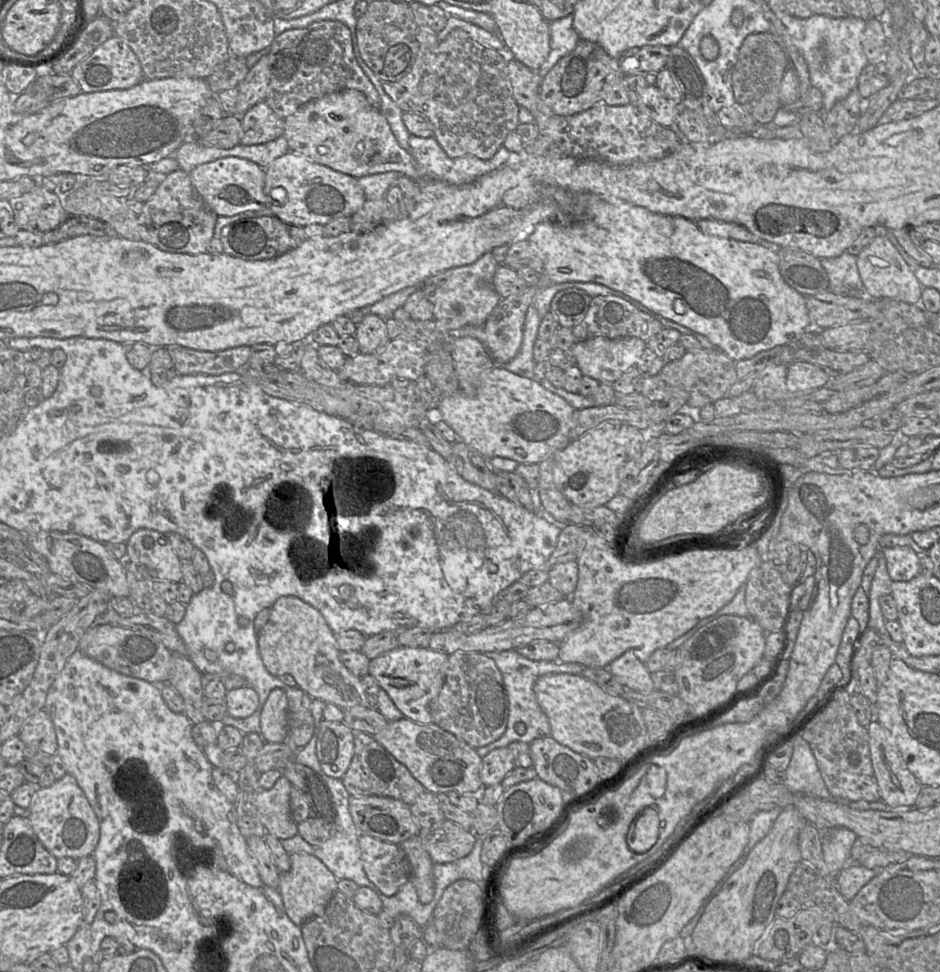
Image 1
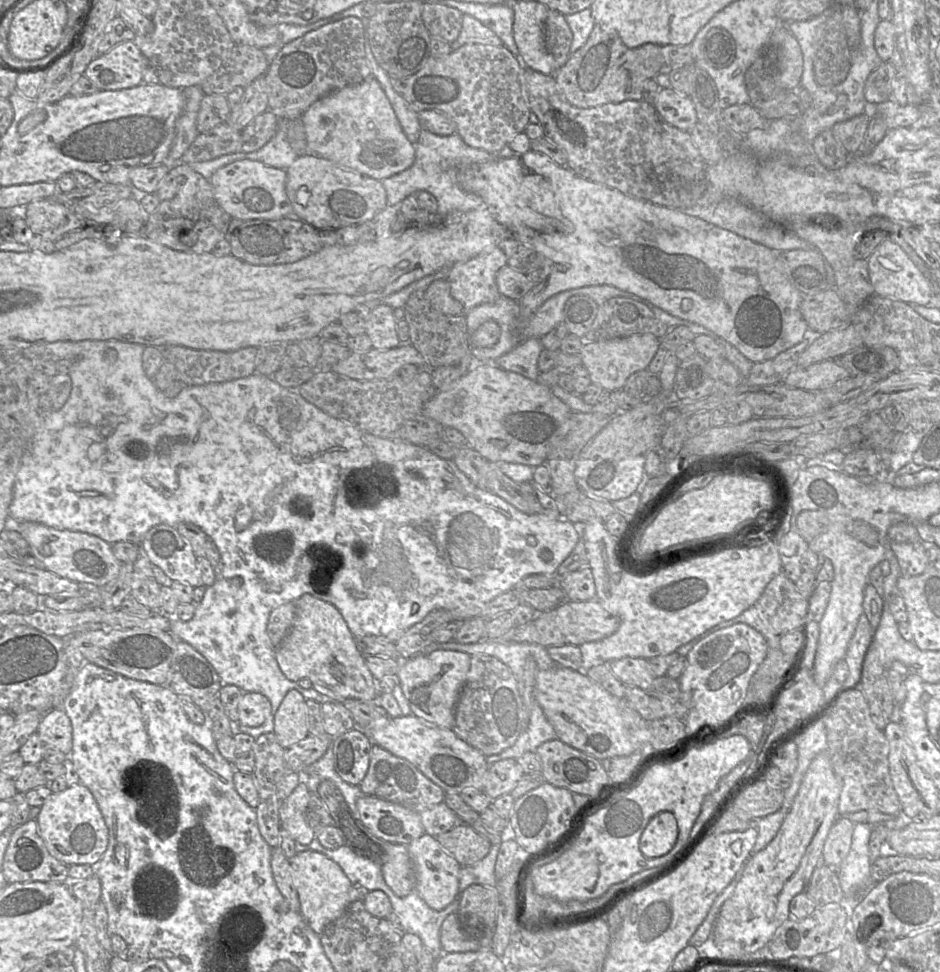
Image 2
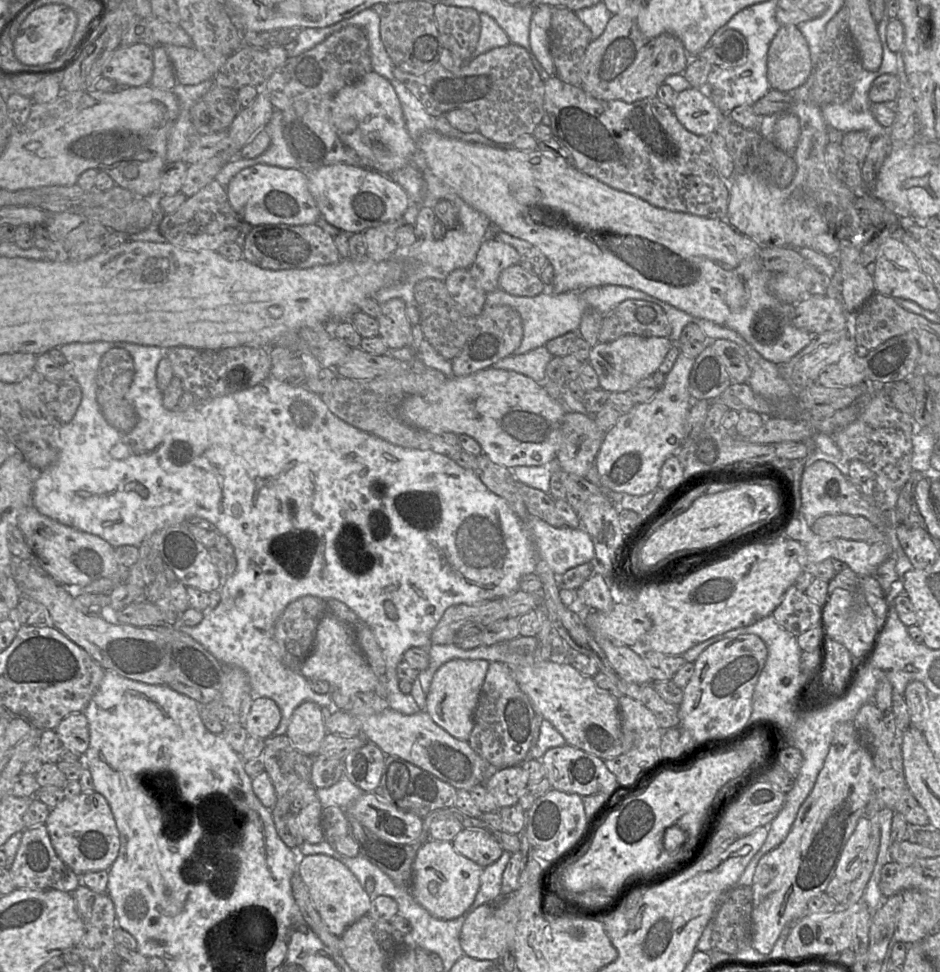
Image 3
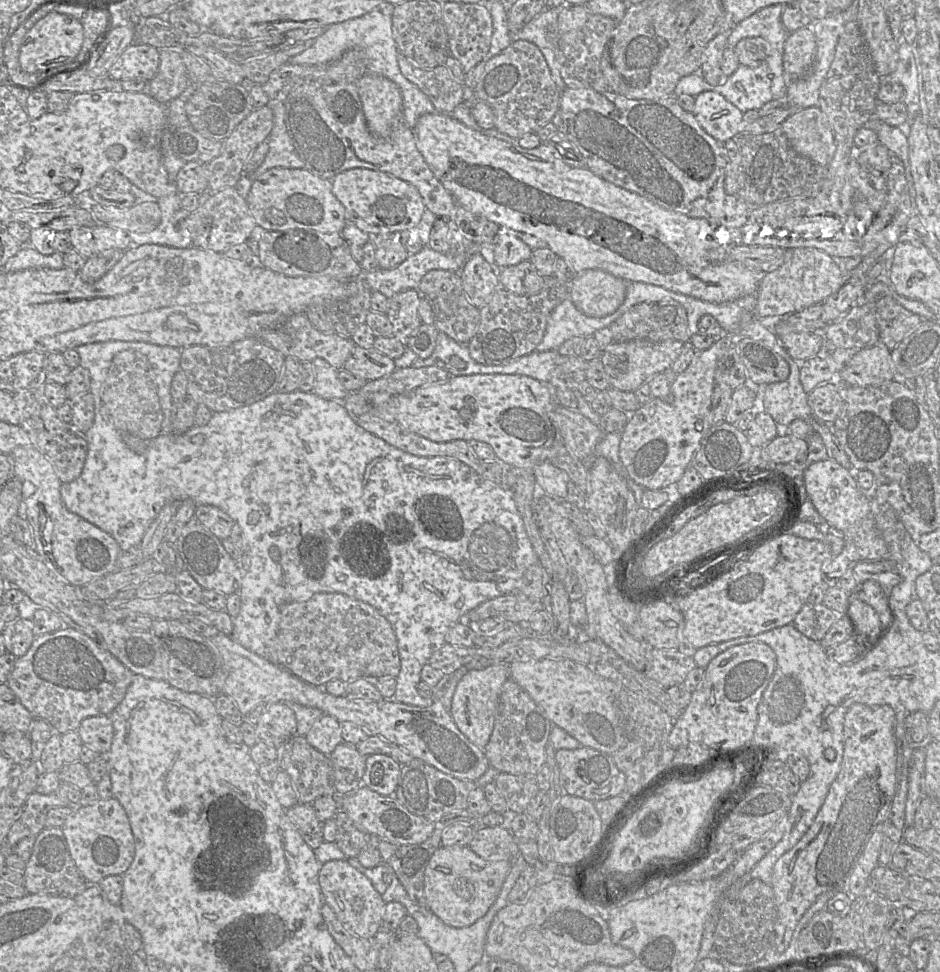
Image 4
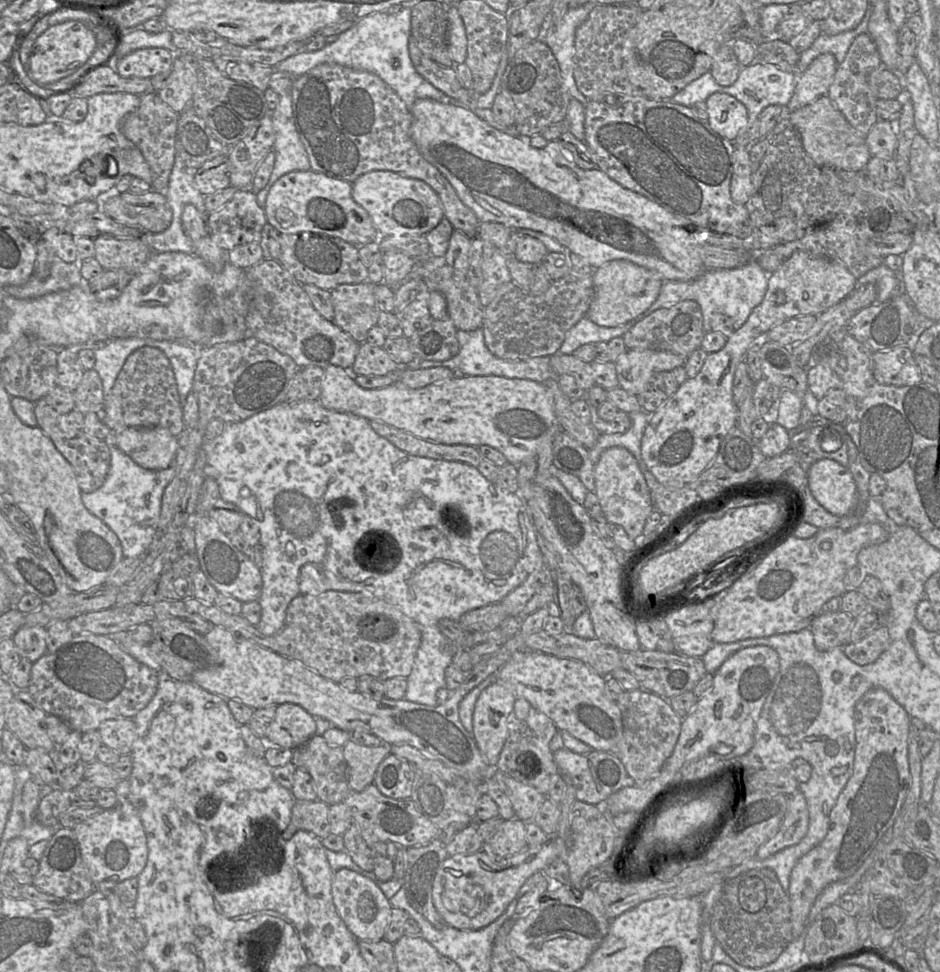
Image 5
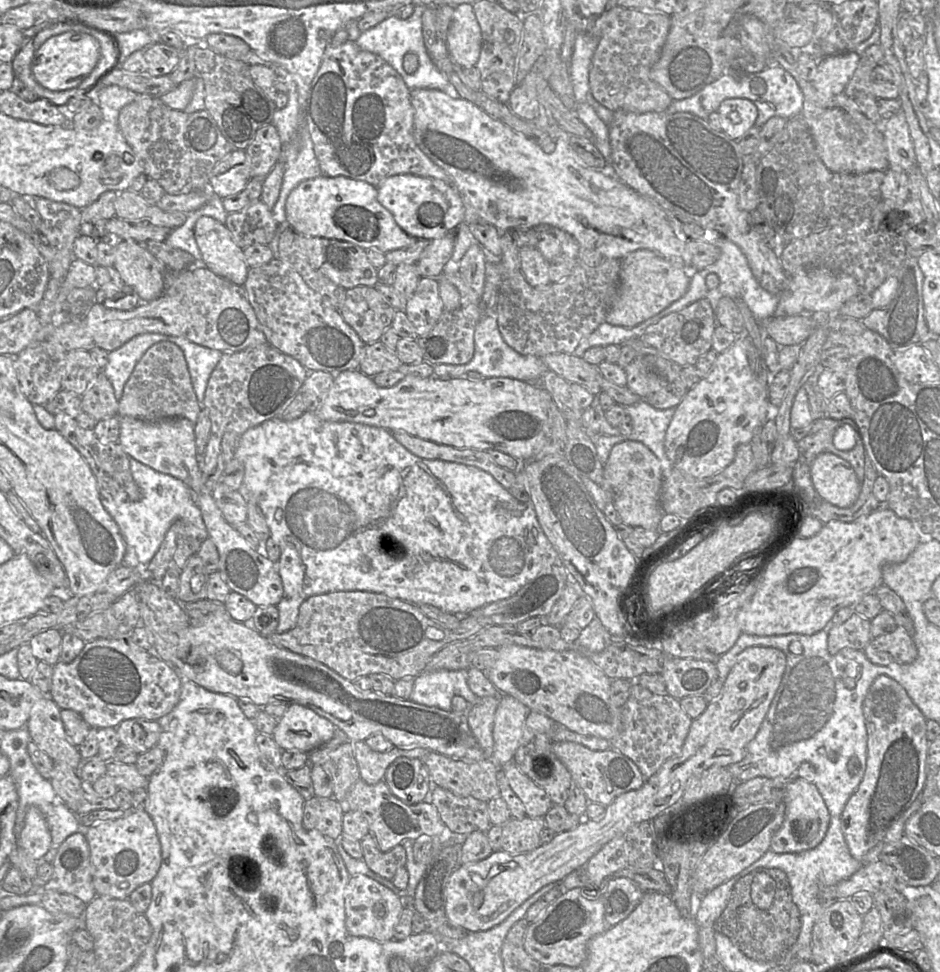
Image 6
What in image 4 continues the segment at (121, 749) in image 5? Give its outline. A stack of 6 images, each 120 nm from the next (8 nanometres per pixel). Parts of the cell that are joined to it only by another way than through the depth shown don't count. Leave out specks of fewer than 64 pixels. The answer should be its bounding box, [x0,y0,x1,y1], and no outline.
[77,715,114,754]

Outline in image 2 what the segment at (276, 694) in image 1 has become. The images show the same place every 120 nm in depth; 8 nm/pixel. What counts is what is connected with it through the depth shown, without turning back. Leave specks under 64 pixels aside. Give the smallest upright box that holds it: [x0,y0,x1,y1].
[274,690,309,749]

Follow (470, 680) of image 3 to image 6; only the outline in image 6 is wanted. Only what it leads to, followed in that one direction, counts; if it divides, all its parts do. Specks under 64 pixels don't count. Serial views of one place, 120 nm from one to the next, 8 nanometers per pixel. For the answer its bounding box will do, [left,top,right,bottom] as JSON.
[492,694,530,766]

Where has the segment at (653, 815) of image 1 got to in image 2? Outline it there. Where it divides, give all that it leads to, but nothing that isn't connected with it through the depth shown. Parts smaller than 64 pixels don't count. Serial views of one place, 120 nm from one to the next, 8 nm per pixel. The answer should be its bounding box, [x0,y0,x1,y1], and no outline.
[639,812,678,857]

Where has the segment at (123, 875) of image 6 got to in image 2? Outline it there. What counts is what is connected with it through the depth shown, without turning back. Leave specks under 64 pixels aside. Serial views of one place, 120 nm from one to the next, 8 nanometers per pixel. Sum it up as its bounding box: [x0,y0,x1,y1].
[36,783,109,866]

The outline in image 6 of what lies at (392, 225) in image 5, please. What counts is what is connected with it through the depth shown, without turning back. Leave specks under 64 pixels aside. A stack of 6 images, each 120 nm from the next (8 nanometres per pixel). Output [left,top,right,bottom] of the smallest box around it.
[377,174,465,241]

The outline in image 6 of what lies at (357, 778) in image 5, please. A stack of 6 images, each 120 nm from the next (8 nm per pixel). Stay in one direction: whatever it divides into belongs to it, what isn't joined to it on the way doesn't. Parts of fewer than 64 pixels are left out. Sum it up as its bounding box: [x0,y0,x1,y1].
[353,741,431,785]

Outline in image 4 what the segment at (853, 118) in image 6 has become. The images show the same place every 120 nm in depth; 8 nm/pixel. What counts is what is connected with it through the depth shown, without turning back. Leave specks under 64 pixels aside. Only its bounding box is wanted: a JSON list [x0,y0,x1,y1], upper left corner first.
[780,106,836,166]

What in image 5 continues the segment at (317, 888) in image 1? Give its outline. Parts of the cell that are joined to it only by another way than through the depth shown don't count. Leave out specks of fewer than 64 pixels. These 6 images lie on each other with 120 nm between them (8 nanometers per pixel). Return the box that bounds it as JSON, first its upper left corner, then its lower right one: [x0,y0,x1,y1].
[331,868,393,942]

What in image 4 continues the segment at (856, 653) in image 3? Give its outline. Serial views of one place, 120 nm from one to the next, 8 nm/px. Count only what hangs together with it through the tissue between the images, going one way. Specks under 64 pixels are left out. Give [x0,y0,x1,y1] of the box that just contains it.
[846,598,883,647]

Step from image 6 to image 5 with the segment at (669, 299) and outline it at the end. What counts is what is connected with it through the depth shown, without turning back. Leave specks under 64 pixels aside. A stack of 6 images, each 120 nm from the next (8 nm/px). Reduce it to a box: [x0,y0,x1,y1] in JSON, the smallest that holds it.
[586,260,664,327]

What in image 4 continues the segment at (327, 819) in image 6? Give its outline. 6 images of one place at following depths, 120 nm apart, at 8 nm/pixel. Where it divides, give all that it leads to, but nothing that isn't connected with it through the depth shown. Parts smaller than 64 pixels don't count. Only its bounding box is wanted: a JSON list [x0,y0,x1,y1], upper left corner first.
[286,804,323,849]

